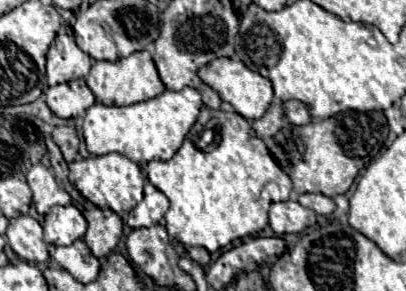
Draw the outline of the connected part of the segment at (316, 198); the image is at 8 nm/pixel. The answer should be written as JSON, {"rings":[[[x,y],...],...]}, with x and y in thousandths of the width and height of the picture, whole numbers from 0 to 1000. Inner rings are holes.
{"rings":[[[741,667],[736,701],[751,708],[751,715],[766,715],[781,735],[796,735],[796,742],[810,742],[830,715],[825,694],[800,667]]]}

